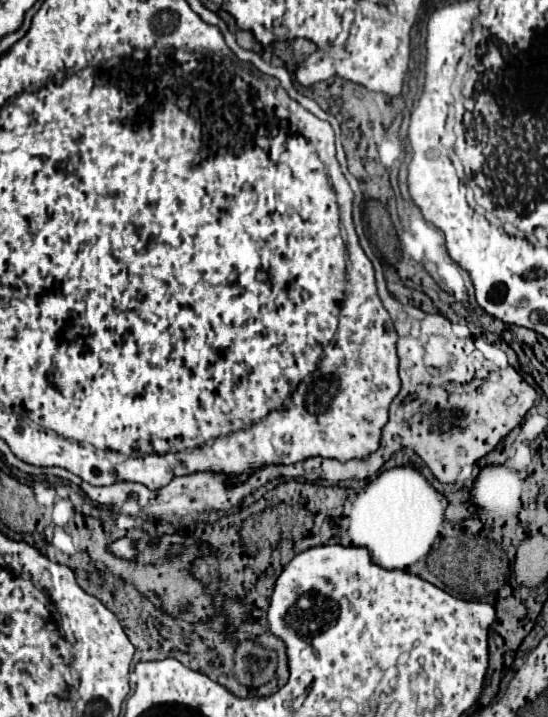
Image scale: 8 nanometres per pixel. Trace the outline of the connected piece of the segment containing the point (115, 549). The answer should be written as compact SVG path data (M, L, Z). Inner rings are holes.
M117 538L117 540L109 542L109 544L107 544L107 550L109 550L111 554L123 558L123 560L129 560L129 562L135 560L135 558L137 558L137 552L139 552L137 542L133 542L133 540L129 540L129 538Z

